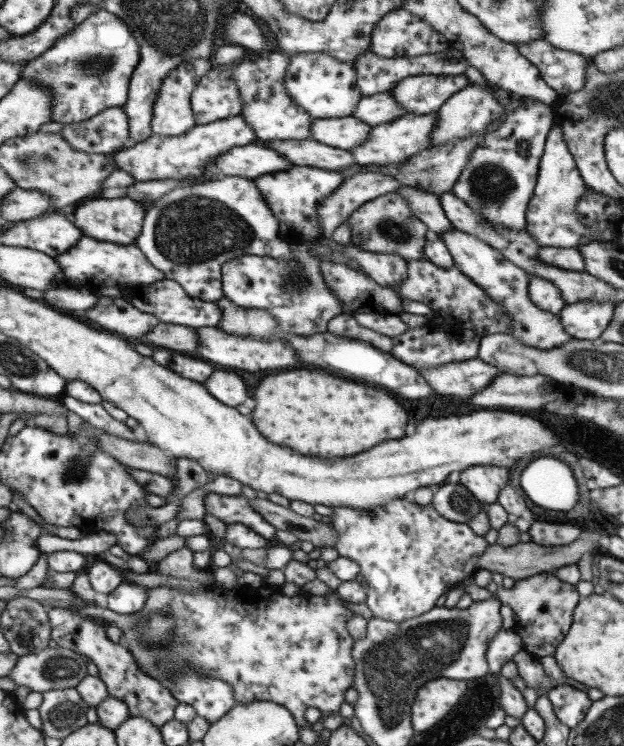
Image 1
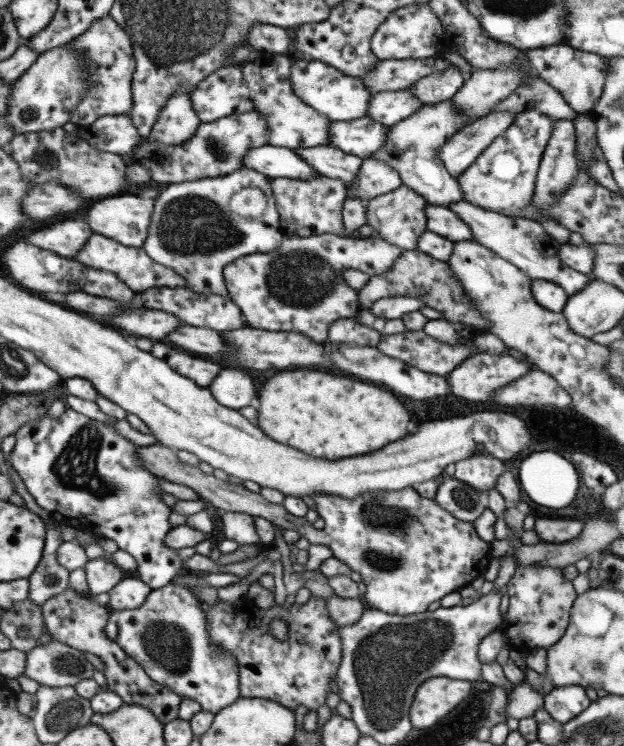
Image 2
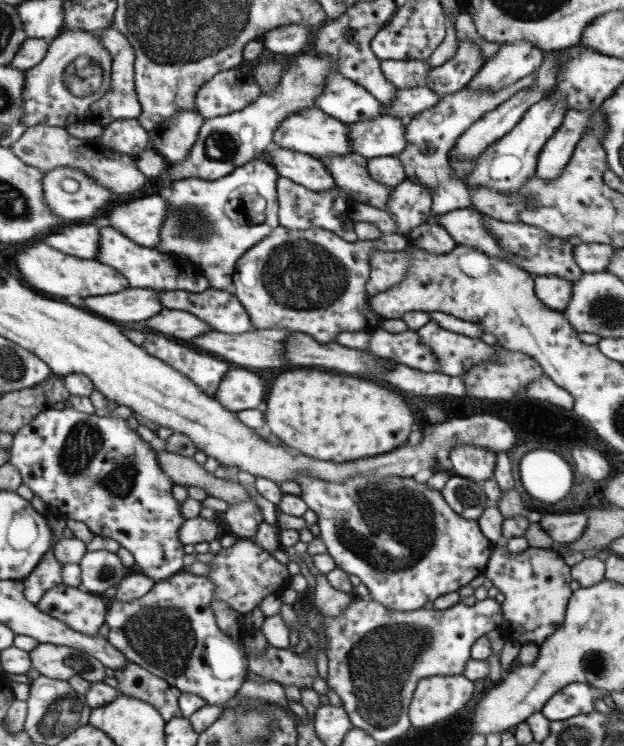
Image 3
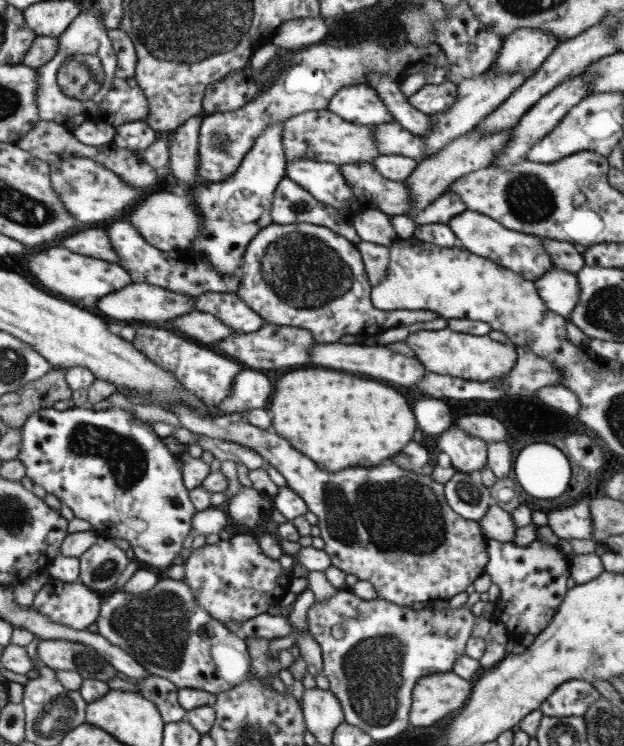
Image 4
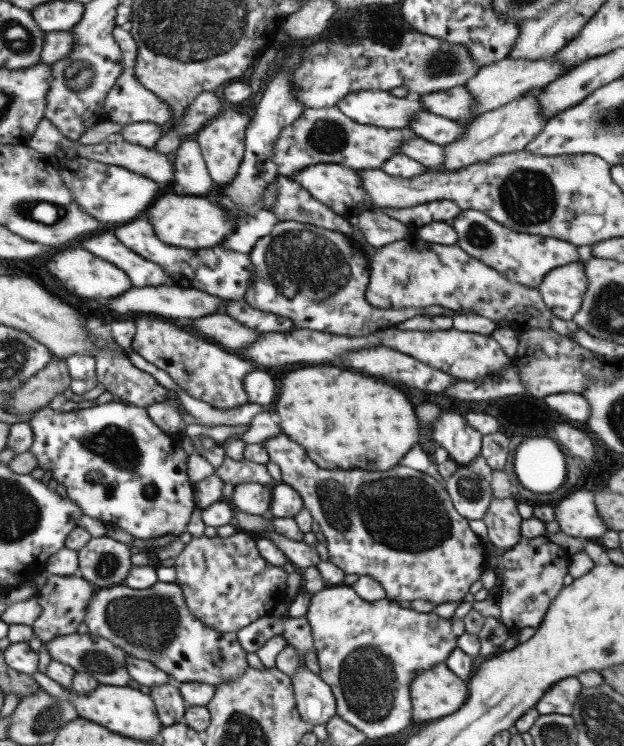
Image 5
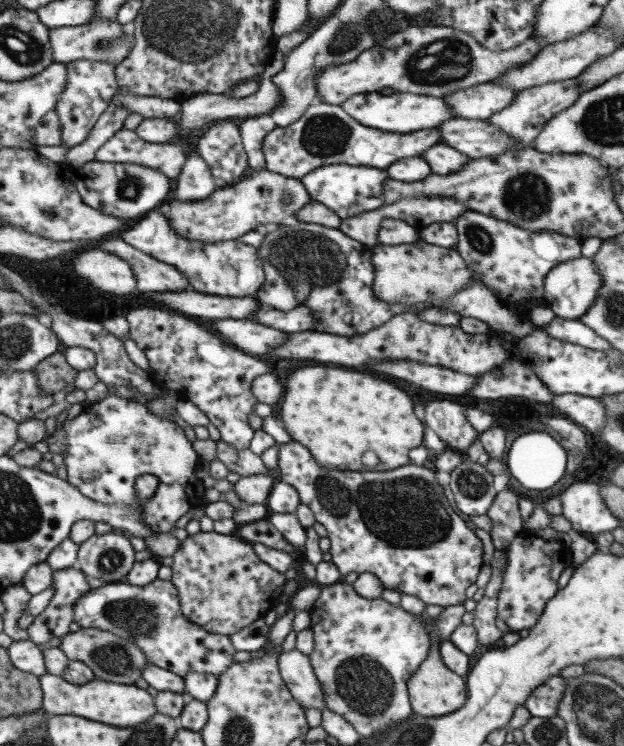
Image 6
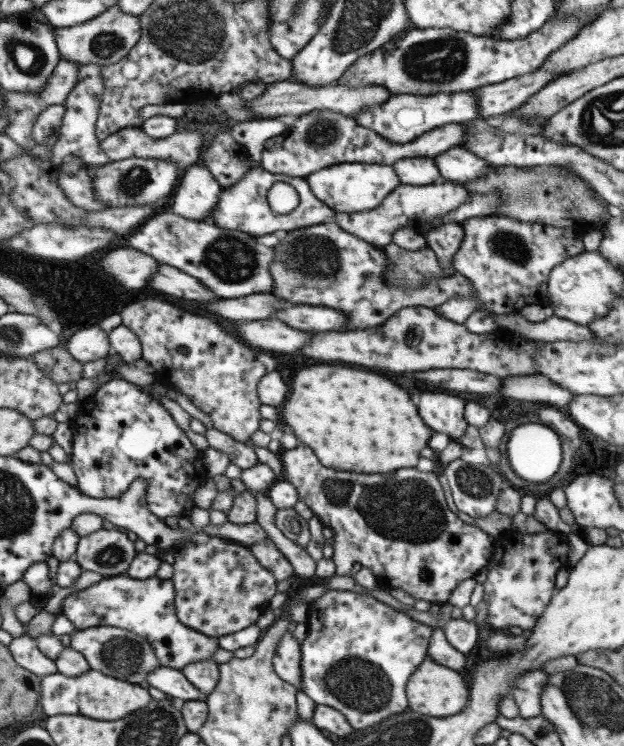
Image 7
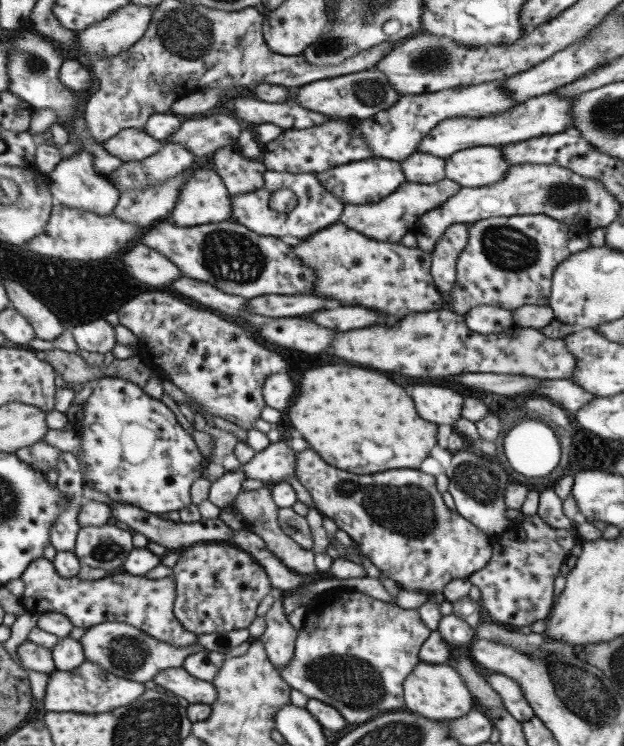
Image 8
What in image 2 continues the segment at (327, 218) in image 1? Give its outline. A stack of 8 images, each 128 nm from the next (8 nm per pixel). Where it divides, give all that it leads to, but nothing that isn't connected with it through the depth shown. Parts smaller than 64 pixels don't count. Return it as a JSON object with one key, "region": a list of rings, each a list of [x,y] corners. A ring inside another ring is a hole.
{"region":[[[368,158],[363,160],[359,174],[352,186],[342,187],[343,200],[368,202],[382,194],[387,194],[402,186],[400,174],[386,162]]]}

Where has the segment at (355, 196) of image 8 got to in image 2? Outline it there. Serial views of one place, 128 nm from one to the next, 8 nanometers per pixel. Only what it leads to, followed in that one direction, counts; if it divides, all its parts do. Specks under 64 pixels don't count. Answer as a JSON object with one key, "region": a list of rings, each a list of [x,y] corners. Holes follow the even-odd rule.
{"region":[[[268,144],[250,150],[245,157],[243,168],[256,170],[256,172],[264,174],[270,179],[310,180],[310,178],[320,176],[296,152]]]}

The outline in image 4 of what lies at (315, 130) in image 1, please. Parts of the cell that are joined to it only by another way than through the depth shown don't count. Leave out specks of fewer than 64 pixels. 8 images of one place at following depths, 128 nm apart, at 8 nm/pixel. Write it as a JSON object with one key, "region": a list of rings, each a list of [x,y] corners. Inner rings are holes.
{"region":[[[398,122],[370,125],[377,139],[380,155],[401,155],[420,162],[427,159],[427,147],[419,136],[411,134]]]}

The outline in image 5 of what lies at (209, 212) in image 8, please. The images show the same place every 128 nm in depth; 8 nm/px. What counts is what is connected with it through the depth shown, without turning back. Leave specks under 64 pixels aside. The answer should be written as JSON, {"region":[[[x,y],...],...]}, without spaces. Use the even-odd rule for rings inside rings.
{"region":[[[182,139],[174,160],[174,184],[183,195],[205,197],[214,188],[201,149],[195,140]]]}

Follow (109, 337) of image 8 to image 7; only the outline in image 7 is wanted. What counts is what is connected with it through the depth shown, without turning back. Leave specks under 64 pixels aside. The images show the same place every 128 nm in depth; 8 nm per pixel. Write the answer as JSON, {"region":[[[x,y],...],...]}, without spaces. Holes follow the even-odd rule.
{"region":[[[98,325],[76,331],[67,338],[65,348],[81,363],[104,359],[112,351],[109,334]]]}

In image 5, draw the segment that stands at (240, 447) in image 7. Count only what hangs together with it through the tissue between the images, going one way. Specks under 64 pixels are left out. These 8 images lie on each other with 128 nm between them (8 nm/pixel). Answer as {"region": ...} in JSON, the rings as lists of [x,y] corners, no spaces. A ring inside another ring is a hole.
{"region":[[[228,455],[223,458],[222,464],[214,473],[218,473],[218,477],[222,478],[224,484],[231,482],[234,486],[251,482],[271,487],[276,484],[265,464],[248,459],[234,460]]]}

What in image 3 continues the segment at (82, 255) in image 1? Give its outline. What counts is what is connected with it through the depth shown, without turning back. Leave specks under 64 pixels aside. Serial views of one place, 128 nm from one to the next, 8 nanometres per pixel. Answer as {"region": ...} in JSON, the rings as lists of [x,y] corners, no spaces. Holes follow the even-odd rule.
{"region":[[[114,227],[100,228],[99,233],[102,242],[100,242],[98,260],[114,266],[118,272],[123,274],[125,279],[128,278],[132,288],[154,288],[154,290],[166,291],[184,290],[194,293],[200,293],[210,288],[210,282],[203,276],[199,268],[184,257],[174,258],[174,255],[165,255],[154,248],[140,246],[122,235]]]}

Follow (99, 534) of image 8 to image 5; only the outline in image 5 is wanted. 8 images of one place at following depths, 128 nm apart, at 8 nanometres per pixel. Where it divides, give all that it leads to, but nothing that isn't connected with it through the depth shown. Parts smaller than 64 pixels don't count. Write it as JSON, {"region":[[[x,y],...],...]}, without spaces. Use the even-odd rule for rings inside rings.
{"region":[[[108,535],[91,537],[79,552],[77,574],[95,588],[122,585],[133,567],[130,546]]]}

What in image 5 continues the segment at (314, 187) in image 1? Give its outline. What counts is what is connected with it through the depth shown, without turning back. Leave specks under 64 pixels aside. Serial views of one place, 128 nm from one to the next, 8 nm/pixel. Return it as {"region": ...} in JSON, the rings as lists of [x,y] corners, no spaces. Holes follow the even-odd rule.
{"region":[[[278,176],[276,179],[278,199],[272,212],[281,221],[296,221],[354,236],[350,219],[334,213],[328,206],[315,200],[293,178]]]}

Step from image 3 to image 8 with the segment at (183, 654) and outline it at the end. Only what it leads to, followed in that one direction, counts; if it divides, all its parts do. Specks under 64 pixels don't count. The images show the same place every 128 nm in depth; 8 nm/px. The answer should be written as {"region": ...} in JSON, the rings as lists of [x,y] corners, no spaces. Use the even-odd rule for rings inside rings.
{"region":[[[44,557],[30,562],[22,573],[25,589],[20,602],[28,613],[60,612],[76,628],[90,629],[102,622],[124,622],[149,636],[167,644],[185,648],[197,642],[197,634],[185,630],[173,612],[176,602],[175,578],[173,575],[160,579],[148,579],[124,572],[116,572],[100,580],[66,578],[56,572],[52,562]]]}

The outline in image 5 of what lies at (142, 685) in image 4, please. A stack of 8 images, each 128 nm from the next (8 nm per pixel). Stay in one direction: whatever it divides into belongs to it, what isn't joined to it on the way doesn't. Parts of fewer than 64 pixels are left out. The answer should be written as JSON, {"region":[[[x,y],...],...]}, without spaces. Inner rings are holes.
{"region":[[[169,683],[151,689],[149,696],[154,701],[161,724],[170,726],[181,722],[188,706],[178,691],[178,685]]]}

